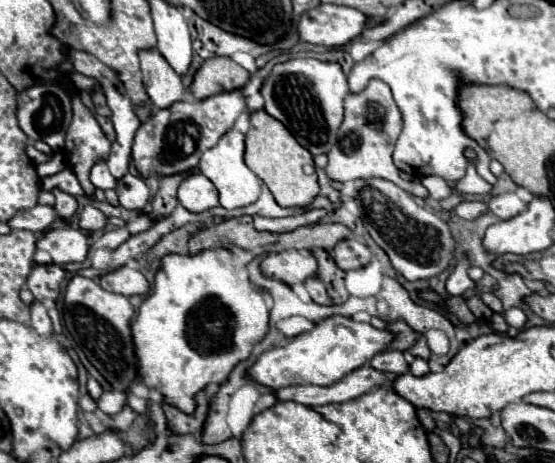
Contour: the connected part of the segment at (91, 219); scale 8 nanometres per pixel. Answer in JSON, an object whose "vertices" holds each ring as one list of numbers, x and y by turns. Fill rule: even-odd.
{"vertices":[[85,206,83,212,79,214,79,226,85,232,97,232,103,230,107,224,107,218,103,216,103,212,99,212,95,206]]}

